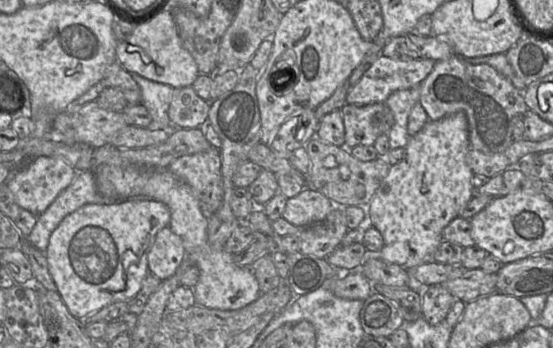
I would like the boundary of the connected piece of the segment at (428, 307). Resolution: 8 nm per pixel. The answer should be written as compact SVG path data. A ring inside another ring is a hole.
M441 284L424 287L421 292L423 318L431 325L446 319L456 298Z

